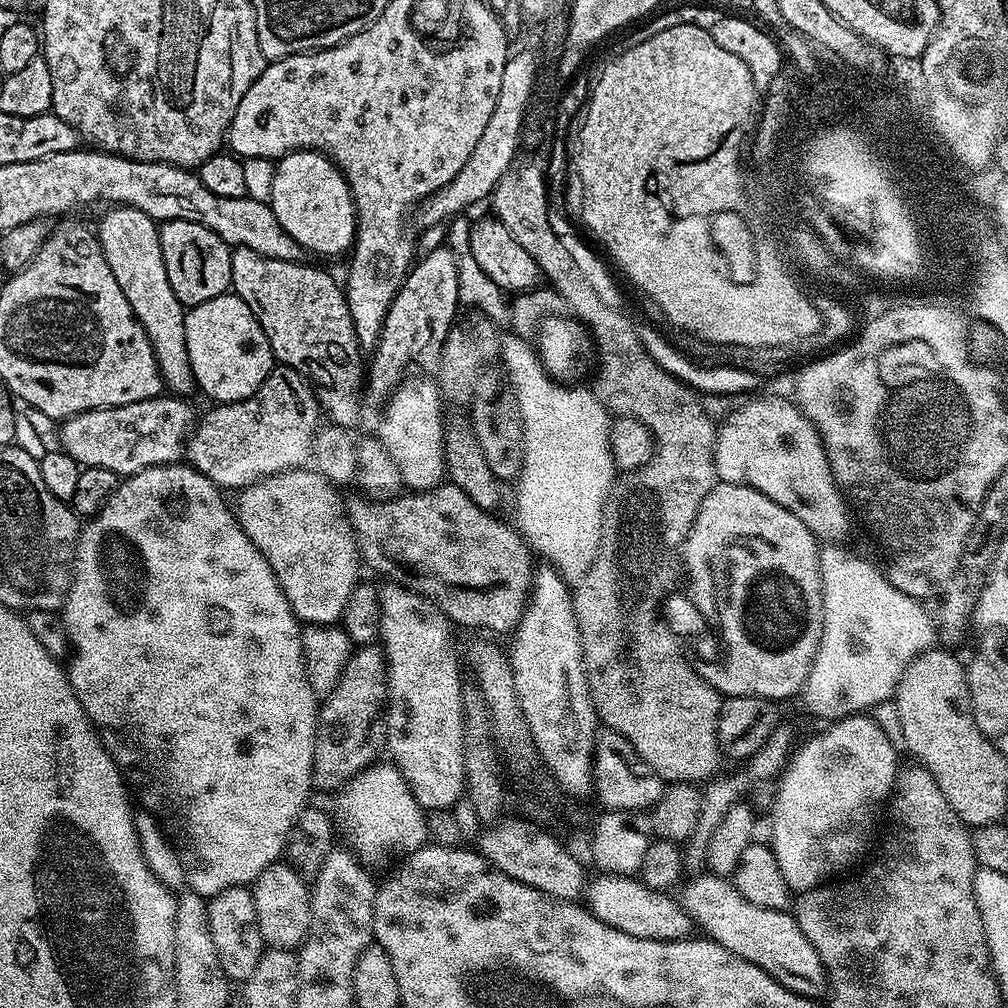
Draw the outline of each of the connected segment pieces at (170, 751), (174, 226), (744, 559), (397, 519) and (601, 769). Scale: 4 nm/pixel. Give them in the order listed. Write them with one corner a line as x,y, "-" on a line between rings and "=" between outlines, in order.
184,462
154,466
123,477
100,511
80,529
72,585
62,609
68,643
74,653
66,664
70,686
78,702
82,702
82,710
92,719
112,761
120,767
138,804
140,799
139,807
155,816
172,841
184,867
187,887
205,898
216,896
222,890
251,885
262,870
285,855
290,830
294,830
298,814
309,803
308,795
314,792
312,767
318,715
318,698
314,690
310,690
304,669
301,621
292,613
274,570
270,570
270,562
266,562
262,550
246,538
246,530
240,528
235,511
229,501
228,504
224,501
224,496
225,493
212,484
210,478
=
165,220
159,229
166,278
170,278
174,294
185,306
210,302
210,298
218,298
231,289
233,249
225,240
218,238
214,230
206,230
206,226
198,226
198,222
185,220
=
720,482
706,494
706,502
698,510
690,544
700,548
708,563
705,565
714,578
720,616
724,616
724,636
728,636
728,676
716,676
717,692
725,697
761,696
773,702
788,700
795,692
797,695
810,674
824,625
818,566
821,545
816,535
766,494
744,484
=
441,482
436,487
431,488
429,492
412,492
411,494
401,494
392,500
370,500
363,494
356,494
356,497
346,504
348,521
352,527
352,532
356,536
356,545
360,548
360,559
365,565
368,564
376,572
385,572
389,581
407,585
413,592
420,593
427,600
433,600
442,611
448,615
453,625
464,628
485,628
488,632
508,632
515,633
518,622
522,618
524,608
528,604
528,594
532,591
532,573
534,571
533,553
530,551
525,539
511,523
503,524
499,520
499,515
482,510
474,502
470,502
468,495
451,482
=
601,727
592,747
592,787
594,796
600,799
600,808
609,812
644,812
650,810
662,798
665,781
641,758
612,728

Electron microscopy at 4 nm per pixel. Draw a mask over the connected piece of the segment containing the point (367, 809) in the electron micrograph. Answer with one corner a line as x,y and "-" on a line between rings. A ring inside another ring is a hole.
376,762
364,768
335,793
334,799
336,799
334,820
339,831
340,828
344,831
344,836
348,839
347,847
355,852
360,863
369,869
376,870
379,864
391,865
397,858
409,856
414,850
423,848
429,843
425,809
420,807
410,786
404,781
395,764
391,762
385,762
385,764

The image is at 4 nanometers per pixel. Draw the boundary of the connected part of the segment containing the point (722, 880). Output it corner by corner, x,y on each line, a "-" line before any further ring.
696,874
688,885
685,883
682,907
691,918
693,925
700,928
705,937
730,950
730,954
738,954
738,958
746,958
746,962
754,962
770,978
774,978
783,988
797,992
800,996
820,998
825,995
828,976
824,973
822,958
818,958
818,950
802,934
795,915
788,910
766,910
762,906
754,906
742,894
738,894
731,879
711,874

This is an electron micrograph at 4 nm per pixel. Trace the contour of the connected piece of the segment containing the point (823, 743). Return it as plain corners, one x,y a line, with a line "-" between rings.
868,714
847,716
833,720
821,732
816,732
804,745
791,753
790,759
779,777
776,801
772,804
772,853
778,858
782,878
786,878
793,893
808,892
839,877
851,864
859,865
872,831
876,828
876,815
880,807
889,803
892,788
896,784
898,750
882,734
875,718

